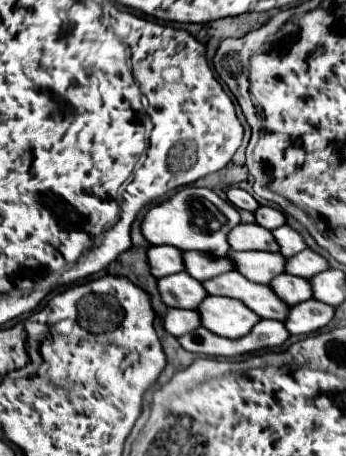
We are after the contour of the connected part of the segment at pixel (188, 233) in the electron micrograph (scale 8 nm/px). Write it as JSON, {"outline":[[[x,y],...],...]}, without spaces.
{"outline":[[[185,187],[177,191],[171,199],[155,205],[145,215],[141,231],[151,245],[173,245],[183,251],[203,251],[215,257],[227,257],[229,231],[241,223],[241,215],[237,207],[233,207],[227,199],[221,199],[215,191],[205,187]]]}

